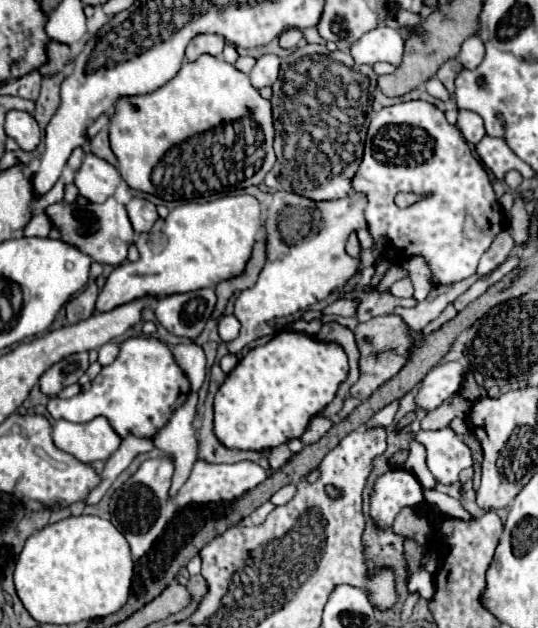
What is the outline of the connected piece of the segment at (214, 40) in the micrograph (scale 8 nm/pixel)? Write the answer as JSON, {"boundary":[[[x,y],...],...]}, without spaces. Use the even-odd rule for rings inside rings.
{"boundary":[[[195,35],[189,41],[185,55],[187,55],[189,61],[195,61],[195,57],[199,57],[203,53],[219,57],[221,51],[223,51],[223,47],[225,47],[225,39],[221,35]]]}

